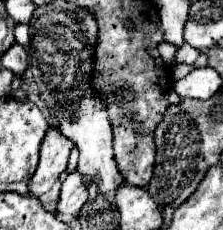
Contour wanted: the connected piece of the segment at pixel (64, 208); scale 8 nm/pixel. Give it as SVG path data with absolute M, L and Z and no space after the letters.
M78 172L70 174L62 182L60 198L58 198L58 204L56 204L56 212L78 214L80 208L86 204L86 200L88 200L88 190L86 190L82 174L78 174Z

